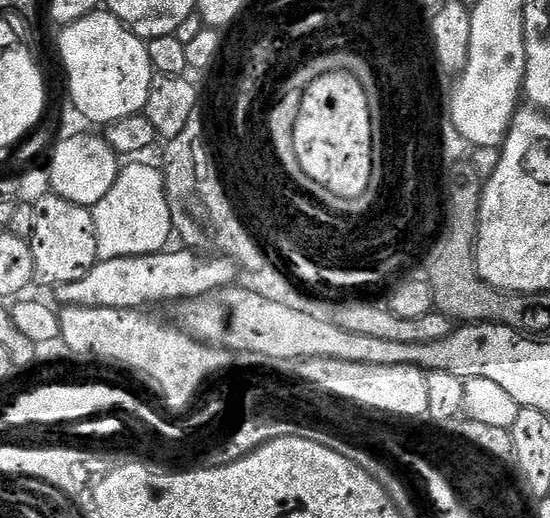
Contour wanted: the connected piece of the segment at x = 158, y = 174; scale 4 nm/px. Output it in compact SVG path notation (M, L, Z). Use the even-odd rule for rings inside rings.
M144 159L133 160L133 165L125 164L114 187L106 191L106 196L97 205L91 206L99 260L163 253L169 248L168 240L173 240L172 216L163 172L157 166L155 169L140 160Z

